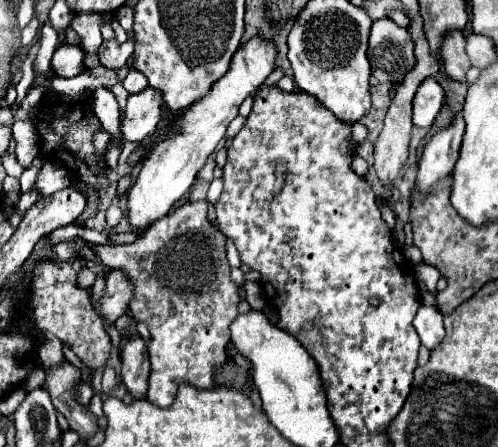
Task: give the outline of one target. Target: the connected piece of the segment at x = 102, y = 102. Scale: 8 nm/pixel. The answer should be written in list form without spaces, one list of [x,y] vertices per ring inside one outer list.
[[[97,88],[91,94],[91,98],[93,98],[93,110],[103,124],[103,130],[109,134],[109,140],[111,142],[119,140],[121,118],[119,118],[119,104],[117,104],[113,92],[109,88]]]

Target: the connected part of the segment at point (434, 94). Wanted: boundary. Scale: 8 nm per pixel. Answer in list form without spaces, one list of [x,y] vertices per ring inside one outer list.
[[[427,78],[417,88],[413,98],[413,124],[419,128],[429,128],[443,106],[445,90],[435,78]]]

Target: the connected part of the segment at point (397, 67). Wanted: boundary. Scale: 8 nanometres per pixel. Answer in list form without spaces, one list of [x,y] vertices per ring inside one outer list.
[[[391,18],[375,20],[367,58],[379,82],[401,82],[415,66],[415,44],[409,30],[397,26]]]

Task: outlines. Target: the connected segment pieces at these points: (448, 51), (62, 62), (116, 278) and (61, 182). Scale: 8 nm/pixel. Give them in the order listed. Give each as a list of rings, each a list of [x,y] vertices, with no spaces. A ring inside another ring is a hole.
[[[451,32],[451,36],[447,36],[447,44],[443,44],[443,68],[449,78],[463,84],[467,82],[465,74],[471,68],[471,60],[465,52],[463,32]]]
[[[63,44],[53,54],[53,72],[63,78],[77,76],[83,72],[83,60],[85,60],[85,52],[81,46]]]
[[[111,270],[105,280],[107,290],[101,298],[101,314],[109,322],[115,322],[121,314],[129,310],[129,304],[135,298],[135,284],[123,270]]]
[[[43,164],[43,168],[37,174],[37,190],[41,196],[51,196],[63,188],[67,188],[71,184],[71,176],[69,172],[59,166],[59,164]]]

